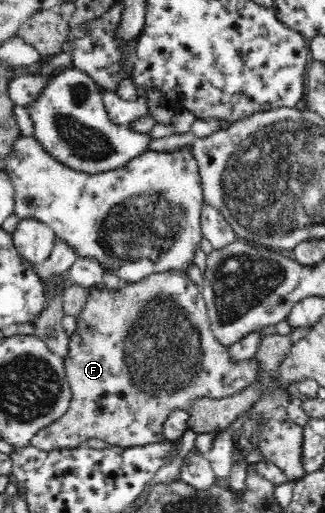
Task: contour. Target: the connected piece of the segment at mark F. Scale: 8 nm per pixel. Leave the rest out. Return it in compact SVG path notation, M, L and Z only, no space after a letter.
M172 271L136 284L125 283L116 291L105 290L102 283L90 290L88 305L76 316L77 329L69 336L70 354L65 357L72 402L60 418L30 439L29 444L38 450L72 449L90 438L121 447L162 442L163 424L172 410L191 412L194 397L222 398L247 387L258 376L255 357L244 363L230 361L231 350L220 346L214 338L201 290L187 274Z

